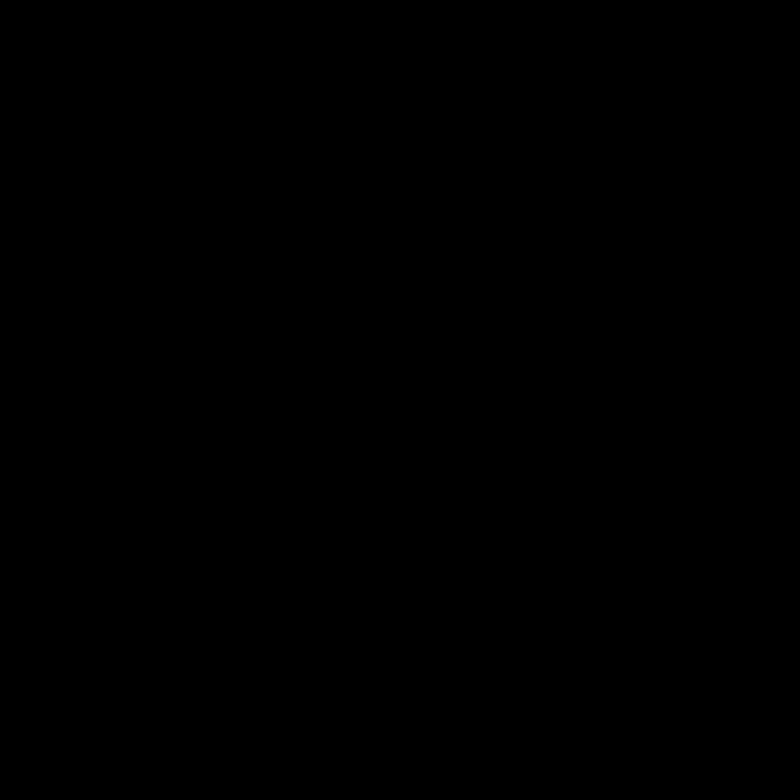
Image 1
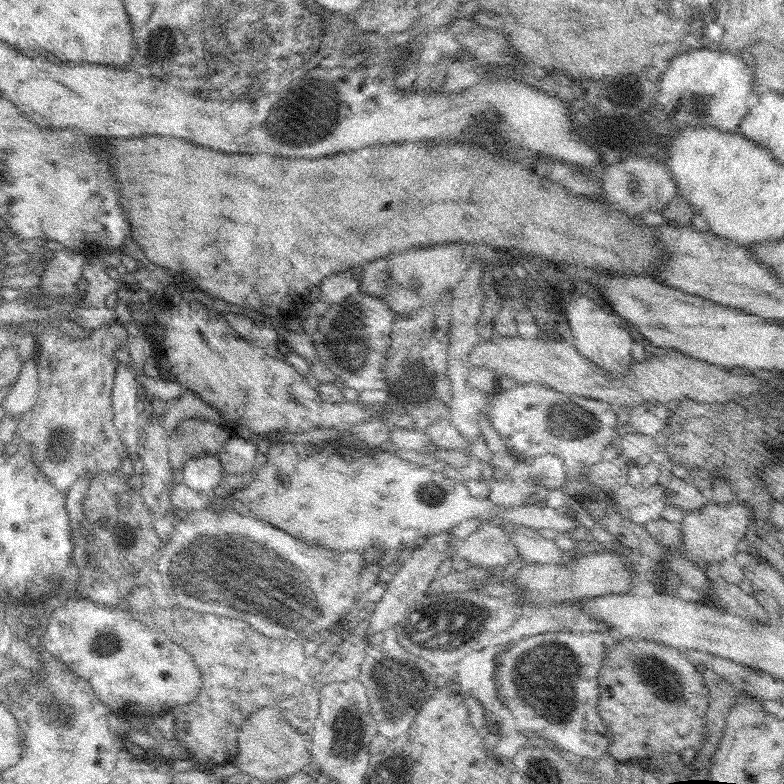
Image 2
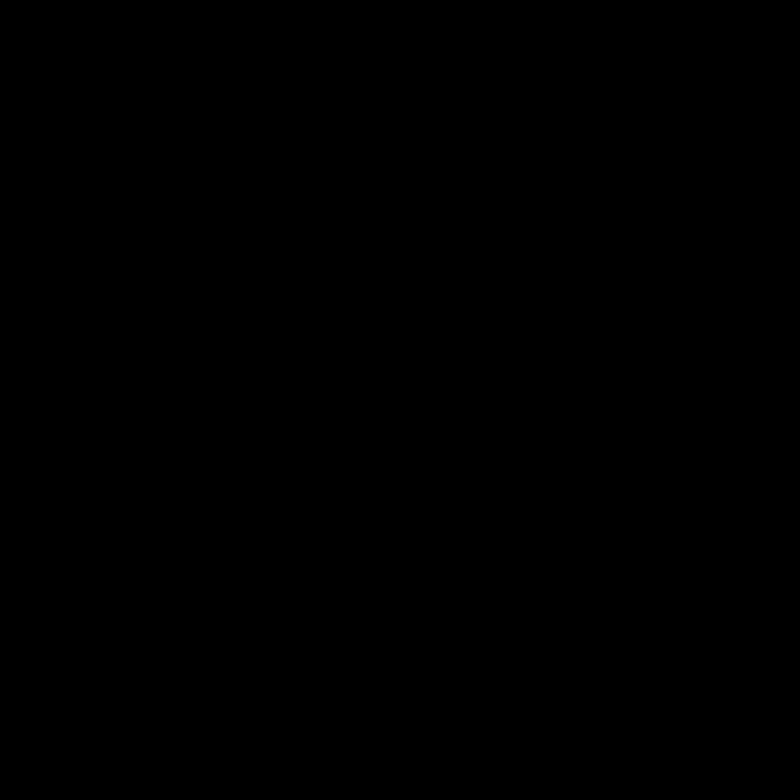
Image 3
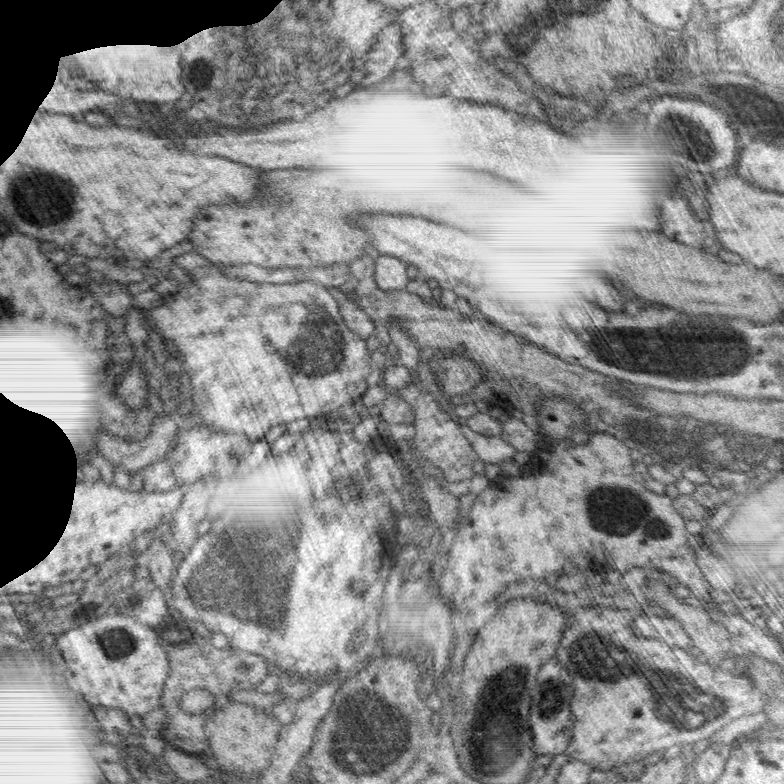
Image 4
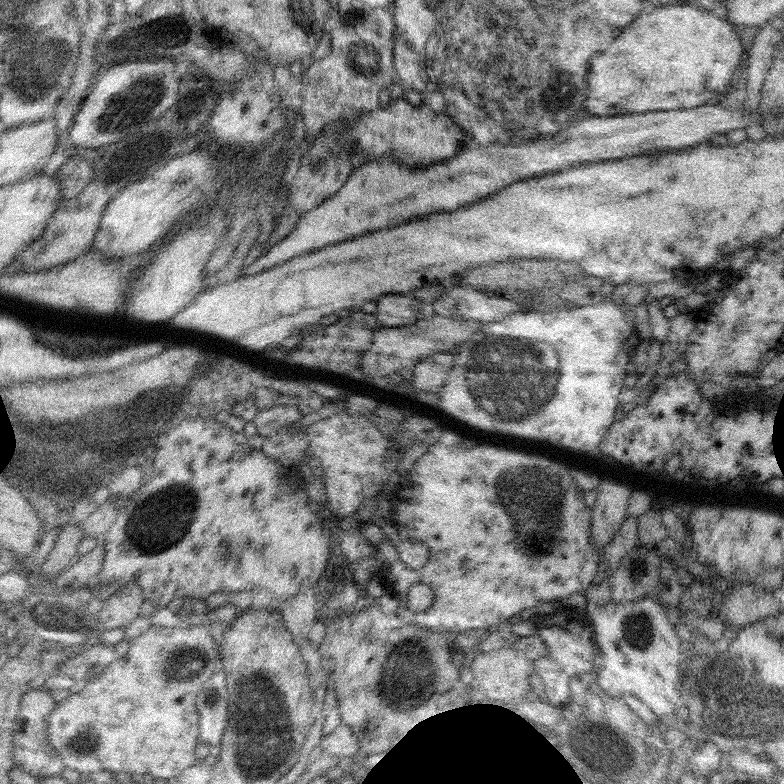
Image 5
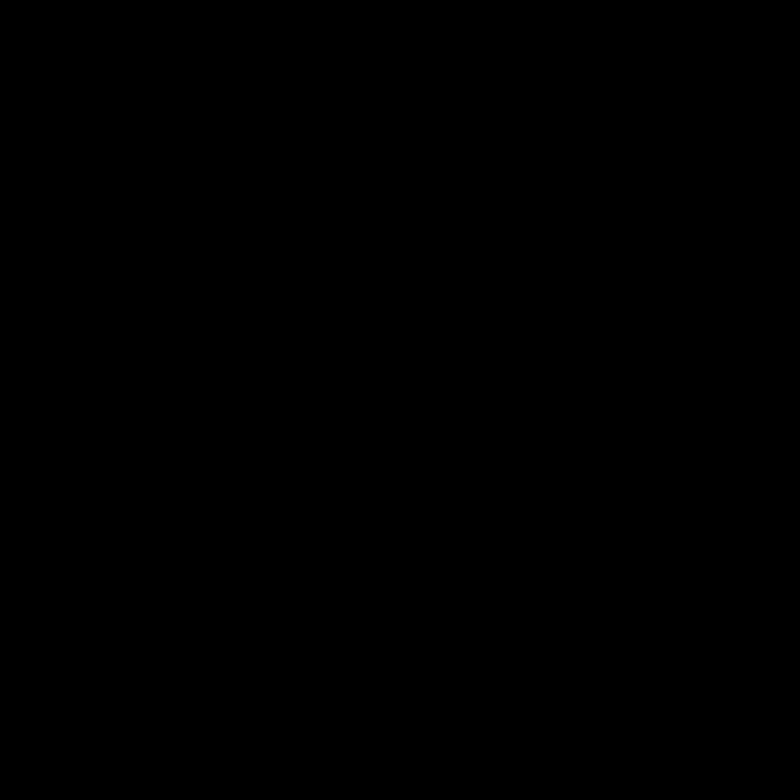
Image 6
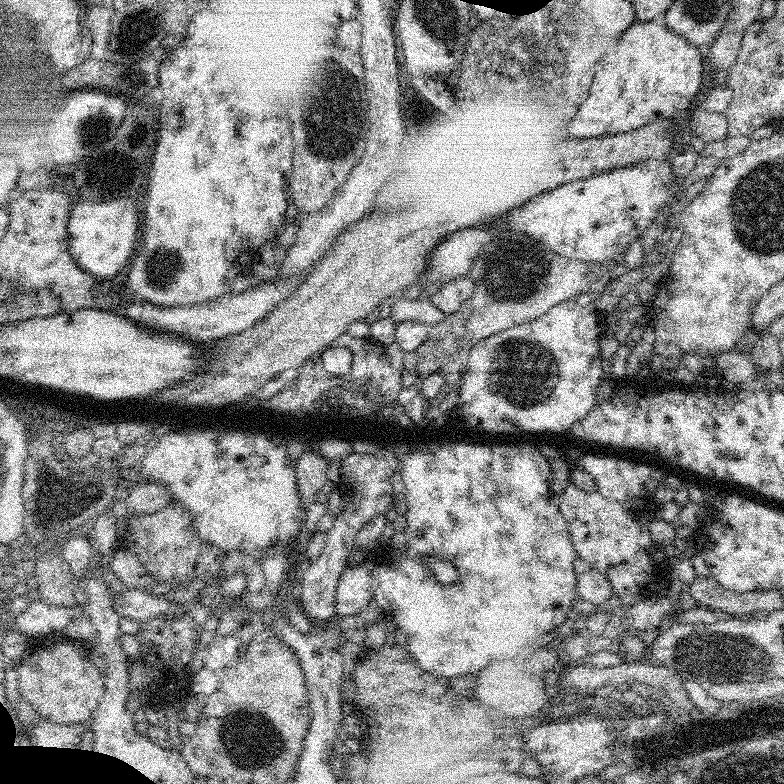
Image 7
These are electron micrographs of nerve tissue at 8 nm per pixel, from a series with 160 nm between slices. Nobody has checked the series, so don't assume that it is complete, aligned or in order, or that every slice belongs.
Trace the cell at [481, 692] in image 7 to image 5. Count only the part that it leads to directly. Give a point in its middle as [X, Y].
[502, 674]

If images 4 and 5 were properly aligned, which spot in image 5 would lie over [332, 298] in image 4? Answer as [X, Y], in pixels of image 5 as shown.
[475, 342]

